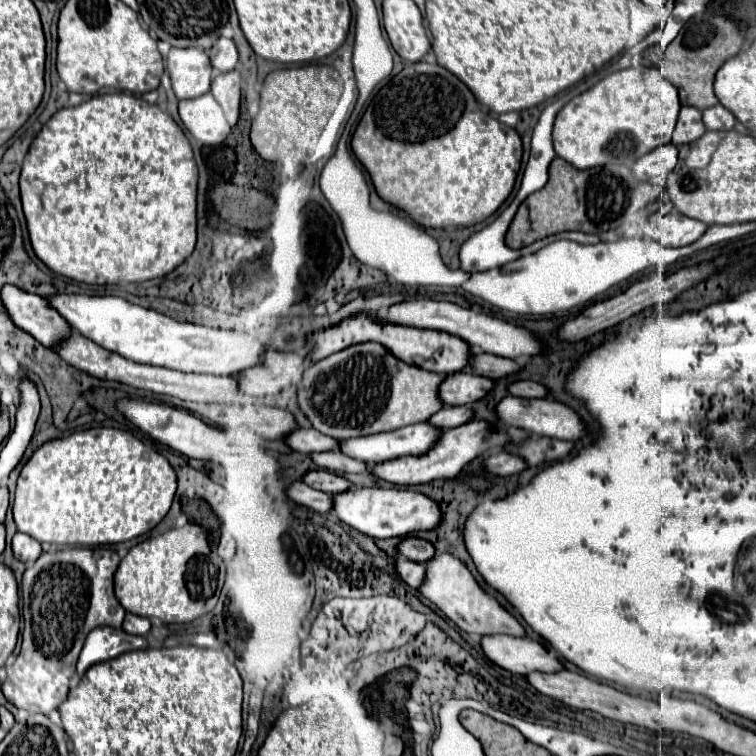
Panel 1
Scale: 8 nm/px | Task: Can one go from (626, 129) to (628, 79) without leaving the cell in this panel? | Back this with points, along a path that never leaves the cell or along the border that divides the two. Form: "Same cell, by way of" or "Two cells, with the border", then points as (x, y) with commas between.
Same cell, by way of (623, 123), (623, 94)

